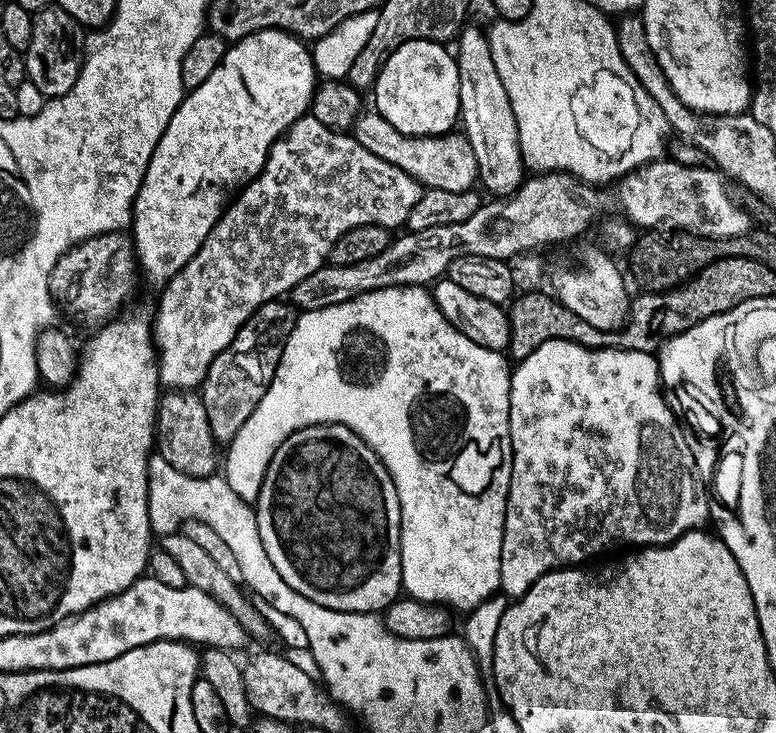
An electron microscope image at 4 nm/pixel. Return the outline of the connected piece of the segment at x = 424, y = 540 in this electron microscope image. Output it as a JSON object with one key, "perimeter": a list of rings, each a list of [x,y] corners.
{"perimeter":[[[419,284],[394,286],[350,298],[350,302],[338,302],[338,306],[326,306],[326,310],[300,312],[290,338],[284,343],[280,359],[275,361],[276,376],[269,379],[268,389],[262,394],[262,402],[254,406],[254,414],[242,422],[242,430],[226,445],[228,457],[222,460],[222,475],[228,481],[230,490],[238,498],[254,502],[262,490],[264,475],[268,464],[274,458],[278,446],[286,442],[290,434],[311,424],[341,424],[351,432],[356,432],[374,450],[374,454],[384,464],[384,469],[396,487],[400,503],[400,557],[402,558],[402,588],[411,599],[421,600],[423,604],[442,604],[449,609],[464,608],[471,610],[484,600],[497,595],[500,586],[500,559],[502,558],[502,538],[504,537],[504,519],[506,502],[510,490],[512,473],[512,443],[510,442],[510,382],[512,373],[504,352],[491,352],[478,342],[470,342],[438,310],[431,291]]]}

